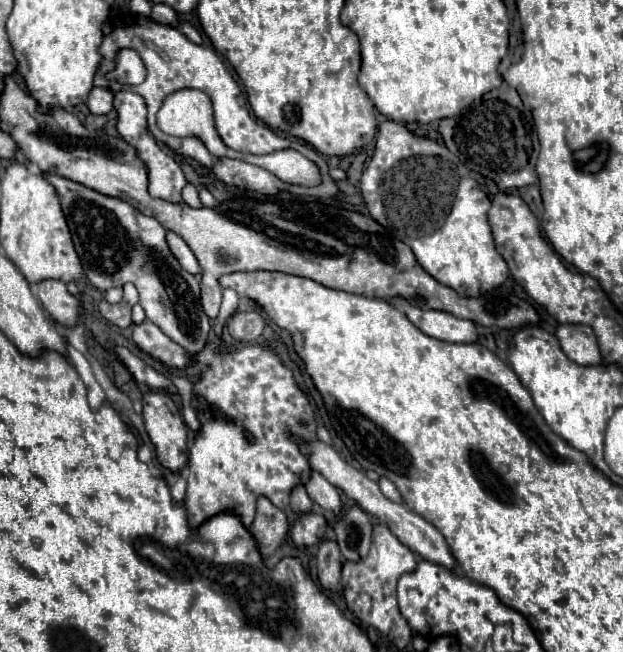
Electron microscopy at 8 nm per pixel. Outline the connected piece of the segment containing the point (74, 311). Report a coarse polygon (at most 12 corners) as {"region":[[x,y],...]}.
{"region":[[42,280],[38,298],[60,324],[74,326],[80,302],[60,280]]}

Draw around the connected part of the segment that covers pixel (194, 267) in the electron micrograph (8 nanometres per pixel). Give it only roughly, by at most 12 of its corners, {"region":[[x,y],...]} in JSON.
{"region":[[166,234],[172,254],[190,274],[200,267],[192,250],[178,234]]}

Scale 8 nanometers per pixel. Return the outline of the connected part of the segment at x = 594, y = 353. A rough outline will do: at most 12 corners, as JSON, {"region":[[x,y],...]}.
{"region":[[560,324],[556,338],[564,354],[582,366],[600,364],[590,326]]}

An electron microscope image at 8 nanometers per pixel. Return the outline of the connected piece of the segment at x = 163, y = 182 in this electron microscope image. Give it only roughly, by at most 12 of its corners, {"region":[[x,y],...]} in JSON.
{"region":[[136,92],[114,96],[116,130],[136,148],[154,198],[182,204],[186,178],[146,124]]}

